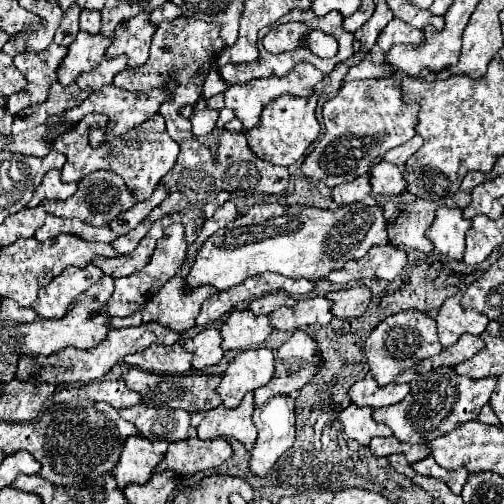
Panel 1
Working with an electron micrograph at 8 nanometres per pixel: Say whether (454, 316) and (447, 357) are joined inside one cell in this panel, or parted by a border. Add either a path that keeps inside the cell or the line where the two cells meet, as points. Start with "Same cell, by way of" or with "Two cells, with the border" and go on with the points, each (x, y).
Two cells, with the border (442, 347), (451, 347), (453, 344), (457, 343), (457, 340), (460, 339), (462, 335), (465, 335), (466, 333), (469, 333), (470, 335), (480, 336)

